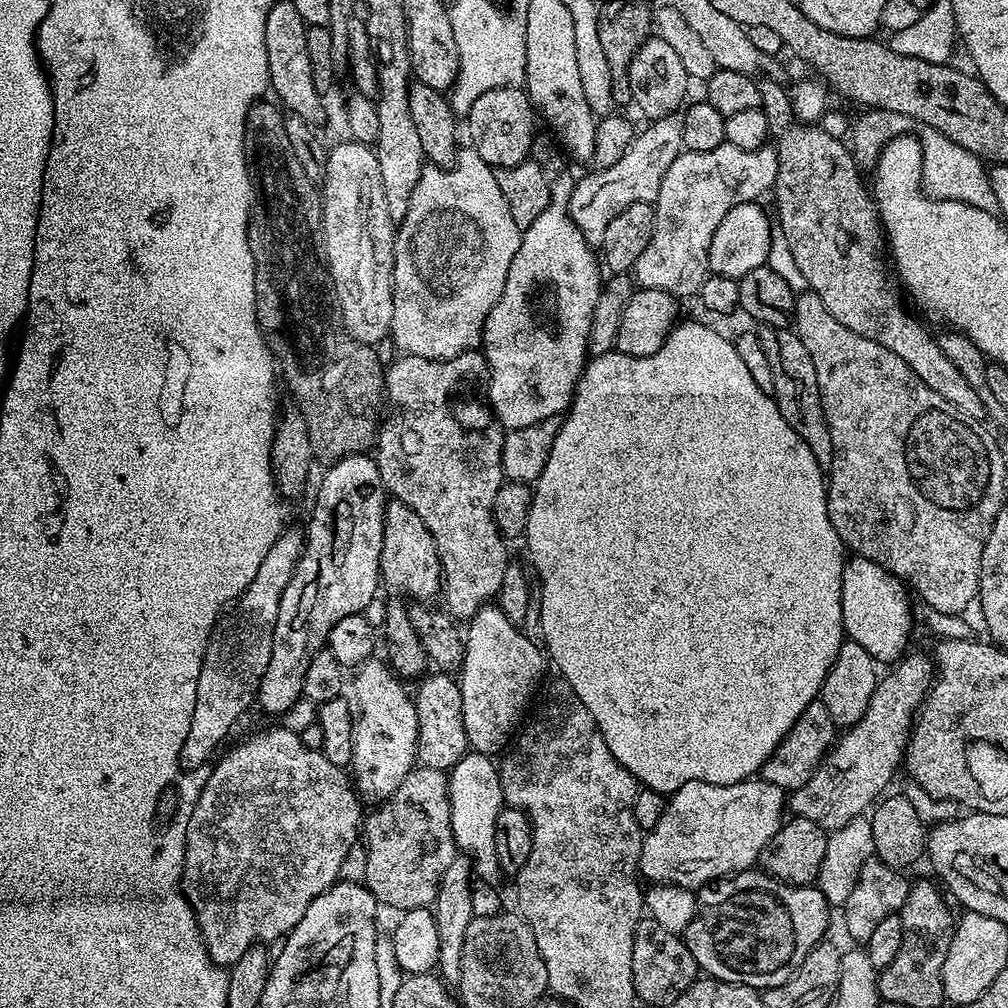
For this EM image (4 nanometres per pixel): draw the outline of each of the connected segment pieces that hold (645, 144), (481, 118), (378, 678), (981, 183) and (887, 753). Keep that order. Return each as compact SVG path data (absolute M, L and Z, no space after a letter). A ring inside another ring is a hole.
M679 115L662 116L659 120L645 123L645 128L635 133L628 149L614 166L592 170L589 176L580 176L568 199L568 213L582 230L586 242L593 246L603 245L606 226L626 210L626 206L652 204L658 198L662 178L666 170L681 152L685 151L682 142L682 119Z
M523 87L486 90L466 113L468 132L472 135L471 147L493 169L518 166L523 160L529 159L532 151L532 114L534 116L533 103Z
M369 658L360 664L352 680L351 699L358 715L352 729L350 776L365 801L383 802L402 786L406 774L417 767L418 714L413 697L400 685L403 683L396 673L383 659L376 659Z
M925 129L921 135L923 150L923 178L926 191L934 200L957 200L966 202L978 210L995 213L997 211L996 194L988 176L989 171L981 157L974 155L940 131Z
M908 654L893 668L896 669L885 680L883 677L877 683L870 706L866 706L866 714L862 714L853 728L845 728L839 733L818 770L814 770L810 782L787 797L786 808L792 816L806 818L825 830L835 830L846 826L846 822L856 816L865 815L881 799L883 788L891 782L896 767L901 767L913 723L934 679L931 657Z

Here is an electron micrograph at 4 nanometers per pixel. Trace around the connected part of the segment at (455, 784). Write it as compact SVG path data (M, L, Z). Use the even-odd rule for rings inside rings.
M469 751L449 771L448 793L450 794L451 830L459 851L470 855L475 877L492 885L492 876L501 871L495 854L497 816L504 807L504 791L495 761L489 755Z

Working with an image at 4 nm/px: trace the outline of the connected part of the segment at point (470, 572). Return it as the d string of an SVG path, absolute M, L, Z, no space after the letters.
M480 350L463 352L449 360L431 360L430 358L409 356L407 354L397 355L392 363L387 365L384 374L384 387L386 389L387 399L392 399L400 407L400 424L404 428L398 429L396 436L392 432L381 431L374 445L374 459L387 495L395 500L401 500L406 506L410 506L410 510L414 510L414 514L418 514L418 518L422 518L422 522L426 522L426 530L430 530L430 534L434 538L436 549L438 550L438 558L440 559L442 597L444 596L444 603L442 604L460 622L471 620L479 608L485 607L491 601L488 600L491 596L493 599L499 593L500 587L502 586L502 578L506 574L506 566L510 562L508 548L504 545L507 544L505 537L501 536L500 528L496 524L496 519L492 513L494 498L498 494L500 487L506 482L504 467L502 466L502 446L504 445L506 429L496 419L491 407L483 399L480 399L481 401L476 400L475 394L472 393L472 388L480 388L480 390L487 389L488 378L488 360L485 358L483 351Z

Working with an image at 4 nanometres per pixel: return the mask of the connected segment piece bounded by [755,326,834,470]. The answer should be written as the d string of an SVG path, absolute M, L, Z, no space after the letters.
M760 326L755 329L762 350L766 350L766 359L770 362L770 370L774 374L771 395L776 401L778 410L786 422L790 422L790 430L810 446L810 454L820 463L821 468L832 467L834 458L834 442L830 438L830 426L826 422L826 414L822 410L822 398L819 396L818 377L815 374L813 359L806 347L796 336L795 331L788 328L769 328Z

